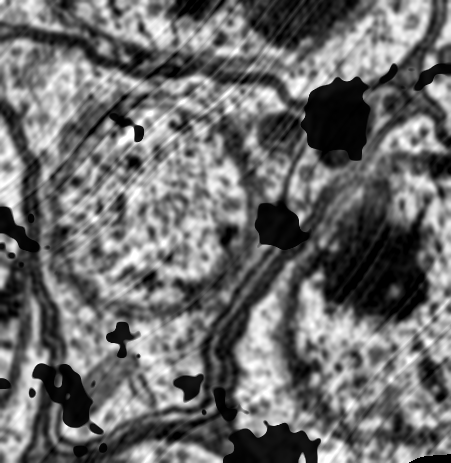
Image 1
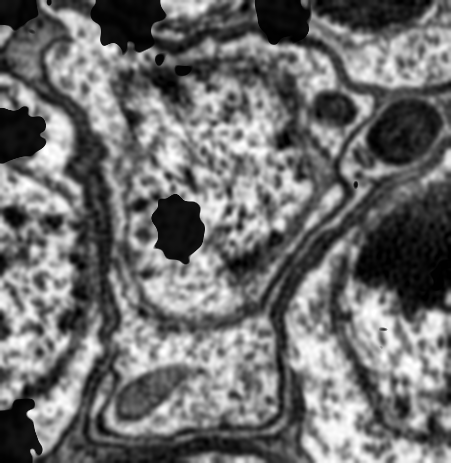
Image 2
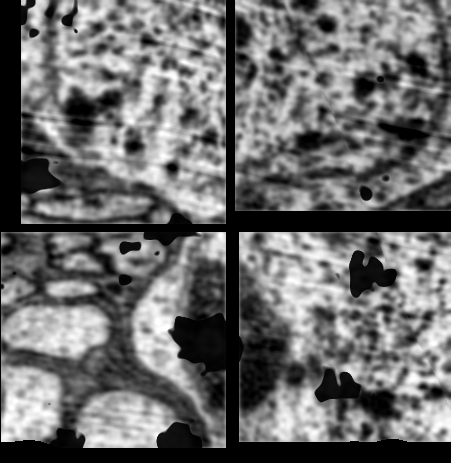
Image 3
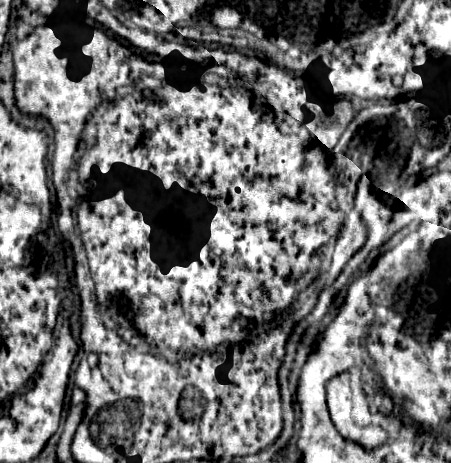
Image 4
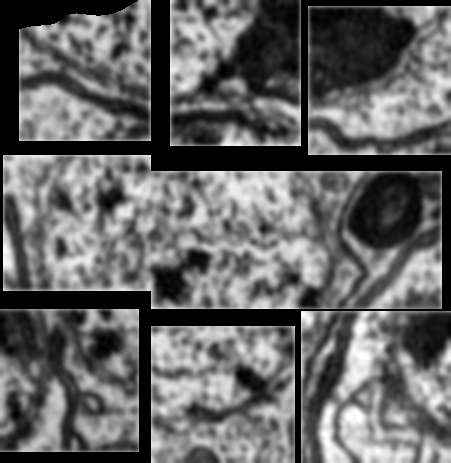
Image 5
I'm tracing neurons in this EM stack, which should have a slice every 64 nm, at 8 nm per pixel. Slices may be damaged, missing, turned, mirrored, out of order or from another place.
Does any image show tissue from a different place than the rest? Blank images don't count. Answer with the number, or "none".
3

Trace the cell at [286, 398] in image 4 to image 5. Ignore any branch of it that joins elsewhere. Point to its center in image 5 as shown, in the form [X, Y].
[409, 193]

